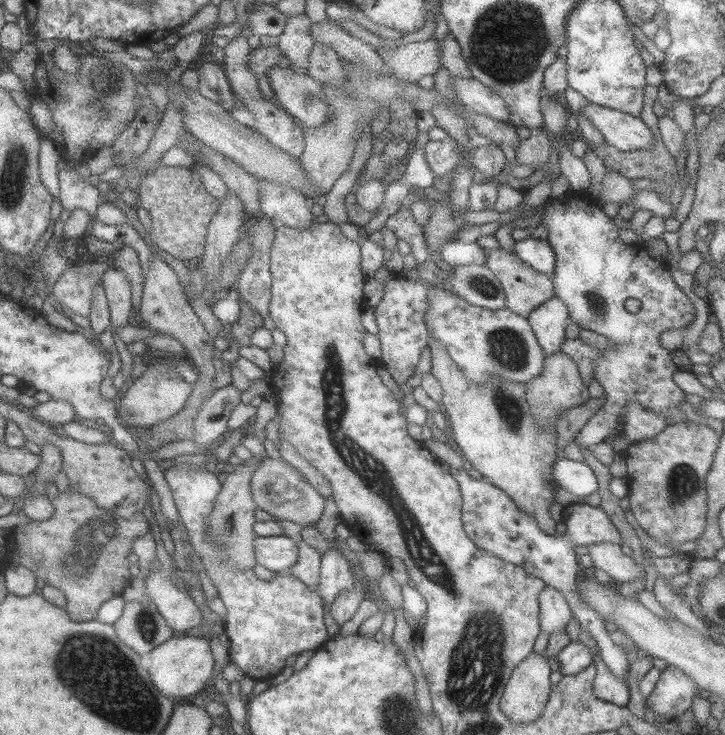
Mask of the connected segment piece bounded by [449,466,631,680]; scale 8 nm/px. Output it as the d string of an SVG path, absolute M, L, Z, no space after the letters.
M468 466L463 470L450 468L449 474L459 483L463 495L463 527L472 542L476 543L480 551L488 552L505 562L524 566L530 574L541 578L546 585L556 587L565 596L571 612L578 617L581 628L587 630L596 641L607 667L624 680L631 661L628 660L624 648L612 642L601 616L598 616L593 608L589 608L577 592L577 582L583 567L575 548L598 542L624 544L619 530L604 509L585 503L570 503L562 511L563 520L559 535L550 536L538 526L530 513L518 508L517 502L511 496L493 486L488 480L476 480L467 472Z

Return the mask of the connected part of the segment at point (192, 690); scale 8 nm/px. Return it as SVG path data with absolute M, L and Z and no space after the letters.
M175 634L166 642L151 650L146 657L146 664L152 682L166 696L194 696L209 689L214 674L214 657L210 643L204 636L187 636Z

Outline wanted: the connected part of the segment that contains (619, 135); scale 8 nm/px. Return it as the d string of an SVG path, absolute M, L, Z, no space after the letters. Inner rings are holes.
M588 101L580 111L605 136L605 142L618 150L631 151L653 147L649 123L631 114Z

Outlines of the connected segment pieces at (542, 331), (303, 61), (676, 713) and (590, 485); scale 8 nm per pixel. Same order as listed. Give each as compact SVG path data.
M554 296L537 306L528 315L529 323L546 356L561 351L565 328L570 322L568 307L561 298Z
M306 14L290 17L279 36L277 47L290 60L292 70L308 72L309 56L315 42L309 32L311 24Z
M672 665L661 671L655 684L652 694L645 701L647 708L660 716L677 718L684 714L692 707L698 693L695 680Z
M561 454L560 459L553 463L552 477L561 489L581 497L598 492L598 478L586 462L568 460Z

